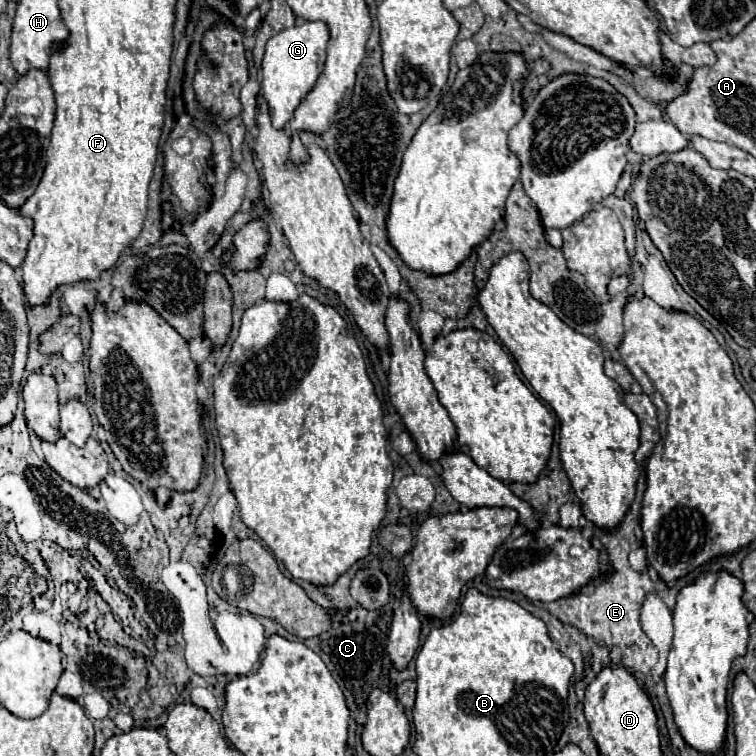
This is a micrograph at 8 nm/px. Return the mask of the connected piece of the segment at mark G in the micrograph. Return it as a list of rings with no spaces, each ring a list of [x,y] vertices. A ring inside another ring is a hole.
[[[303,21],[269,39],[265,57],[263,57],[261,93],[265,95],[265,99],[269,103],[273,127],[277,127],[277,129],[285,127],[289,123],[289,119],[293,117],[297,105],[315,87],[317,79],[323,73],[327,43],[329,43],[329,29],[323,21]]]

